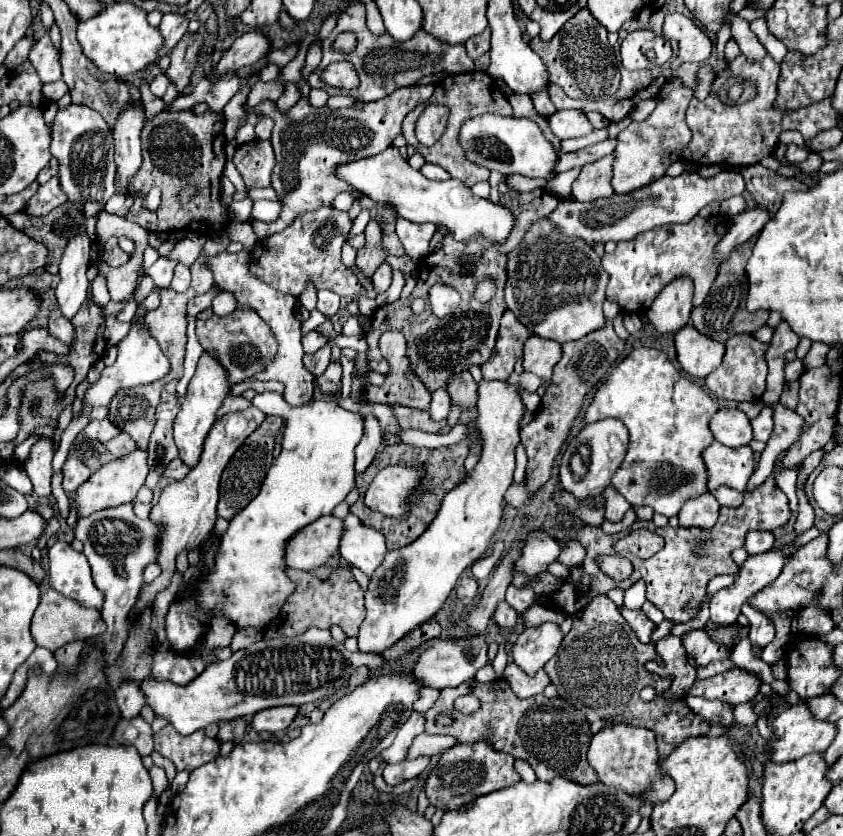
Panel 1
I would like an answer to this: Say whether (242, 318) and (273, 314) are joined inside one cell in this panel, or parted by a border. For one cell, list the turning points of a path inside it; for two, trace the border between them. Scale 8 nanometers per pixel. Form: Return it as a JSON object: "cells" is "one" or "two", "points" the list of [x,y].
{"cells":"two","points":[[238,306],[252,307],[257,311],[259,317],[269,324],[271,331],[276,335],[278,341],[276,359],[273,359],[273,363],[263,371]]}

